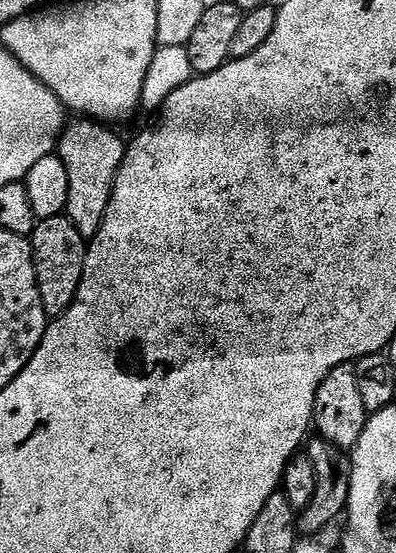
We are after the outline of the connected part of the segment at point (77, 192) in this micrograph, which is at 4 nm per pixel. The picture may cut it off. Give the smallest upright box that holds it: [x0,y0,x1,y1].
[55,118,126,241]

